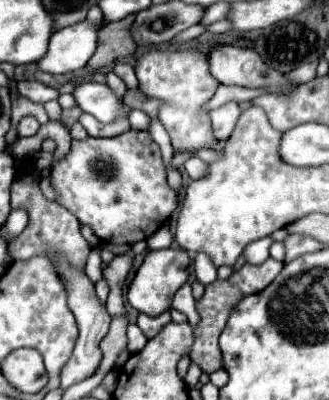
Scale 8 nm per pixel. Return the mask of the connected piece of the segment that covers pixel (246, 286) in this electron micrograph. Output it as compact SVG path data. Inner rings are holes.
M267 258L263 264L259 266L251 266L251 264L245 264L241 270L233 272L227 280L215 280L213 284L205 286L205 294L203 298L197 302L197 312L199 312L199 322L197 326L193 326L193 348L189 352L189 358L191 362L195 362L205 374L211 374L215 370L221 368L221 350L219 350L219 334L223 332L225 328L225 322L229 318L229 312L233 308L233 304L237 304L237 300L241 300L243 296L247 294L257 294L261 292L263 288L267 288L275 276L281 272L283 268L283 262L277 262L273 258Z

